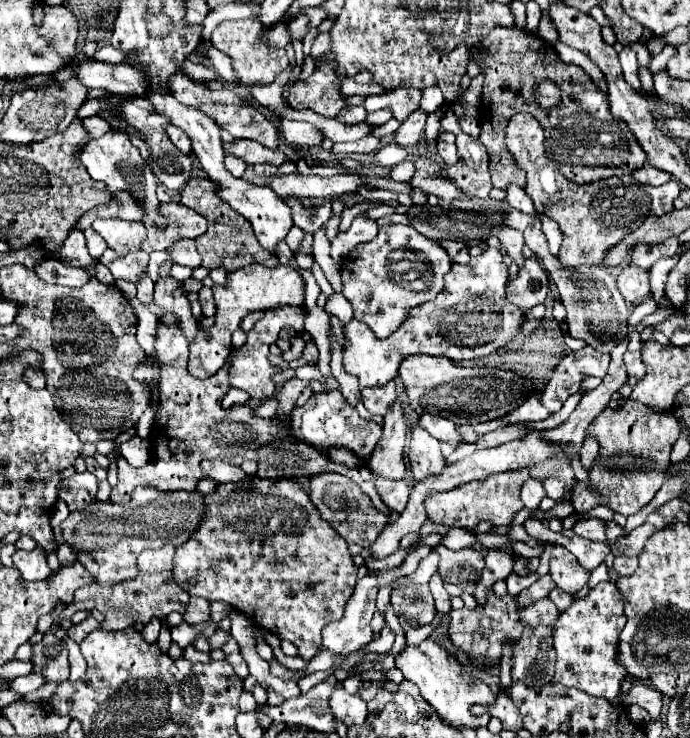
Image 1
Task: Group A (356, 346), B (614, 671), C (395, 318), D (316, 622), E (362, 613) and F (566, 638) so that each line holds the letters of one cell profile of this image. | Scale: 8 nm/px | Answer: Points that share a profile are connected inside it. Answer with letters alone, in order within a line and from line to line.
A
B F
C
D
E

